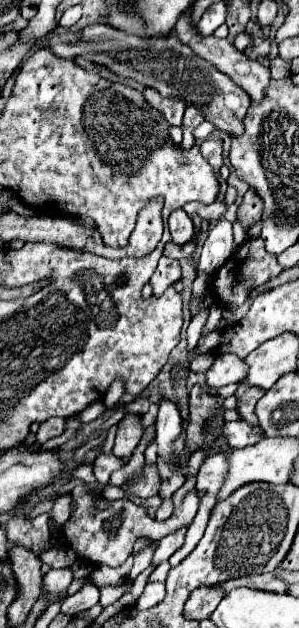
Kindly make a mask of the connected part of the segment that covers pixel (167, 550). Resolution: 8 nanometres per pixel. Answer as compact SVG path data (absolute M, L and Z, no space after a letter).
M184 525L184 527L180 527L178 531L174 531L174 533L166 535L164 539L160 539L158 549L156 549L156 553L154 553L154 565L160 565L162 561L168 561L168 557L170 557L176 549L180 549L180 547L184 545L186 529L188 529L188 527Z

